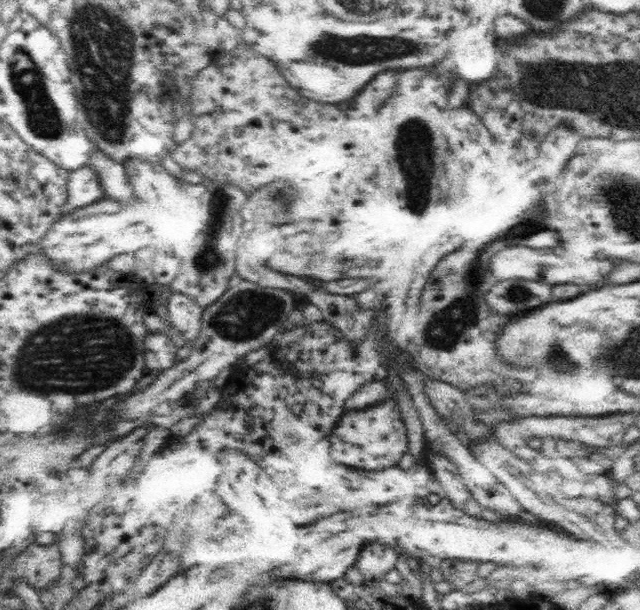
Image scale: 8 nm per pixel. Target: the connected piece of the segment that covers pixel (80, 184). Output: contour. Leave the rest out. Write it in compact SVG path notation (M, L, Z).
M90 167L70 171L64 186L68 189L66 210L88 206L106 198L104 189L98 181L98 175Z

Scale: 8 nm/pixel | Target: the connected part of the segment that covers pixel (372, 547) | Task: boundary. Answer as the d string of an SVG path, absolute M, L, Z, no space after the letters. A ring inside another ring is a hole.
M366 544L355 565L354 576L360 578L375 578L386 581L386 573L397 568L401 563L397 552L383 544Z

